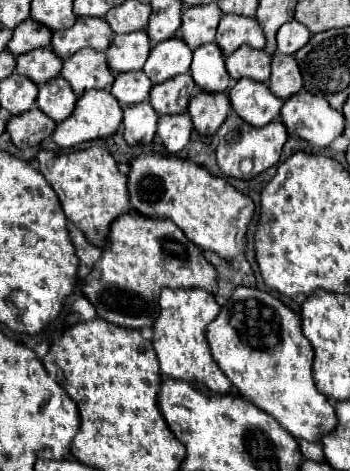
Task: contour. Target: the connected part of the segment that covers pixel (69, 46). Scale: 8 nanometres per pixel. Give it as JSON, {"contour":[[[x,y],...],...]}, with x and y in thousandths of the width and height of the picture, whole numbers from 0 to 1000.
{"contour":[[[237,34],[237,38],[220,38],[220,47],[197,64],[151,68],[146,102],[174,127],[191,127],[237,102],[300,110],[317,93],[317,81],[323,81],[323,68],[317,59],[306,59],[306,47],[294,38]]]}

